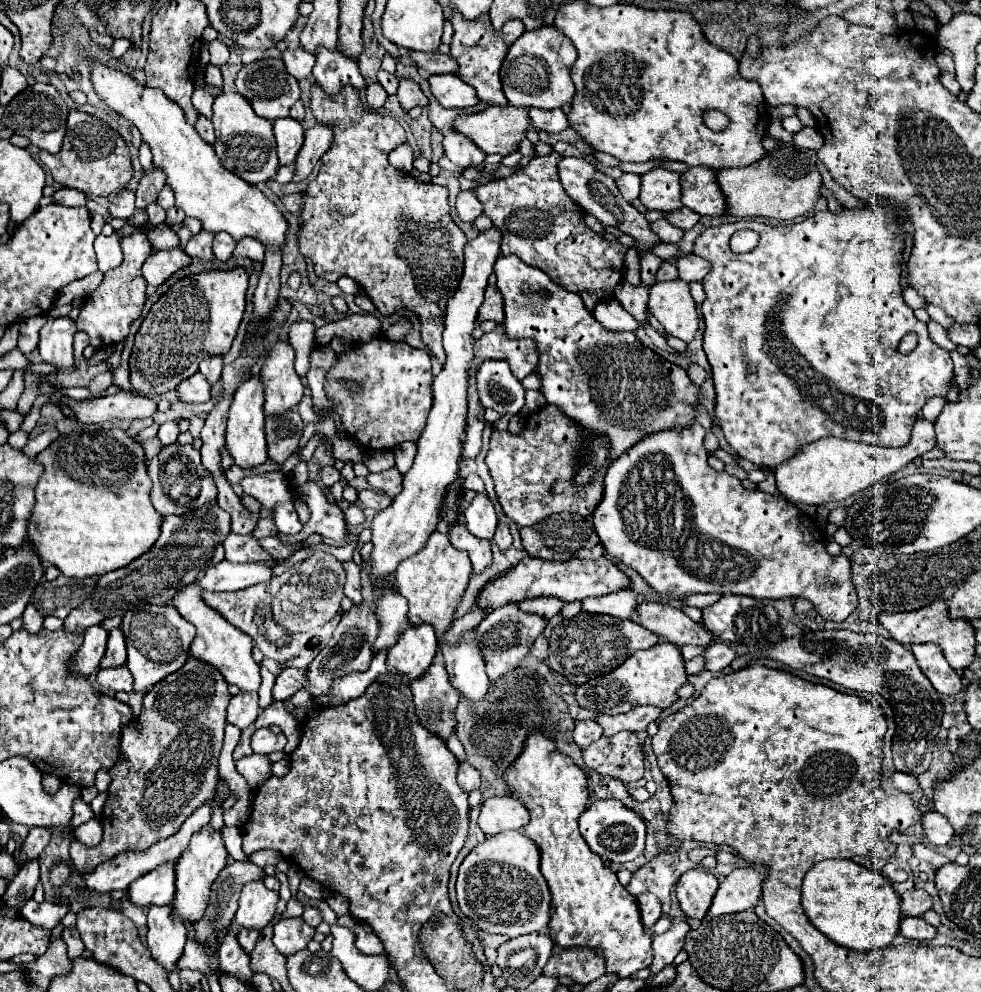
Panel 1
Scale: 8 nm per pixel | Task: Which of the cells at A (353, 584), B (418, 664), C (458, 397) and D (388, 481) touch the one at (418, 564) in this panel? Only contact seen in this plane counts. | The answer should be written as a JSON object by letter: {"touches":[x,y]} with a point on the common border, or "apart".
{"A":"apart","B":{"touches":[430,625]},"C":{"touches":[414,553]},"D":"apart"}

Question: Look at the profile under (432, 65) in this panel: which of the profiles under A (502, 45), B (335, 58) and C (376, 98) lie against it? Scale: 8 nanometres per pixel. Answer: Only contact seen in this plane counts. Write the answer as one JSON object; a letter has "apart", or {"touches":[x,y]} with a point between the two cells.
{"A":{"touches":[455,62]},"B":"apart","C":"apart"}

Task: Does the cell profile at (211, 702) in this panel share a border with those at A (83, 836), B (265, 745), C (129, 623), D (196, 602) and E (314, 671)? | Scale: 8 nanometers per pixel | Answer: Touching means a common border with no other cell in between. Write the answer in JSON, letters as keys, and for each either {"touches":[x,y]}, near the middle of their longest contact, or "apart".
{"A":{"touches":[99,839]},"B":"apart","C":{"touches":[167,675]},"D":{"touches":[211,666]},"E":"apart"}

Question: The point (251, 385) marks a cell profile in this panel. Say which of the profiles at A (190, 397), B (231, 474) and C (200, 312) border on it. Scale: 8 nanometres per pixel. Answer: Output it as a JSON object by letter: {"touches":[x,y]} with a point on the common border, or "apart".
{"A":"apart","B":{"touches":[241,467]},"C":"apart"}

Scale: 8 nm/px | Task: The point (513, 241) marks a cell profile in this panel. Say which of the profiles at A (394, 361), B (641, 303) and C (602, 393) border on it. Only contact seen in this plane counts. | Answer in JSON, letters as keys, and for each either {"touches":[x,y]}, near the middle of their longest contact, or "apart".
{"A":"apart","B":{"touches":[614,288]},"C":{"touches":[549,277]}}

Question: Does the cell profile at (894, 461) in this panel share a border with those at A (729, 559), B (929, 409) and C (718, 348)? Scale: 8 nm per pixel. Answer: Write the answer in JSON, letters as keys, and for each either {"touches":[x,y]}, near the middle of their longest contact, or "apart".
{"A":{"touches":[788,500]},"B":{"touches":[926,419]},"C":{"touches":[851,441]}}

